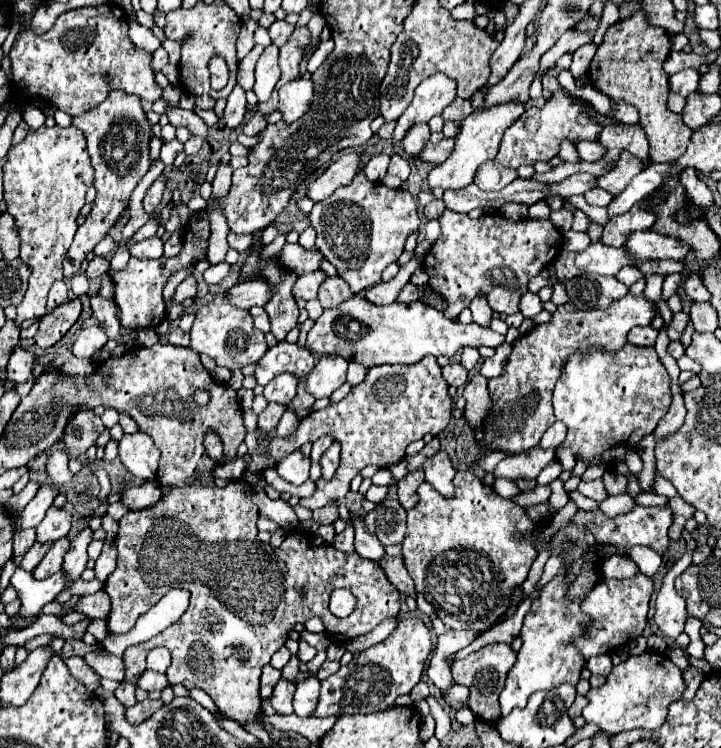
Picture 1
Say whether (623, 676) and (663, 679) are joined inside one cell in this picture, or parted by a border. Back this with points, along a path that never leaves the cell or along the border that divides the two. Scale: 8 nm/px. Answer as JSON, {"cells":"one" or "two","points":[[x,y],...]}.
{"cells":"one","points":[[642,680]]}

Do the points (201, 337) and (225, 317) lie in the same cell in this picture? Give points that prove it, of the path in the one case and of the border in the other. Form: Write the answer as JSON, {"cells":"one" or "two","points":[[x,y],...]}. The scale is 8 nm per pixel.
{"cells":"one","points":[[218,335]]}

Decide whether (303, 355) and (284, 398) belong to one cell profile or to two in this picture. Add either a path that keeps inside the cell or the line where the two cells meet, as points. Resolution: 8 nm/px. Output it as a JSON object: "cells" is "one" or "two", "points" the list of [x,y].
{"cells":"two","points":[[264,387],[280,374],[293,374],[299,379]]}

